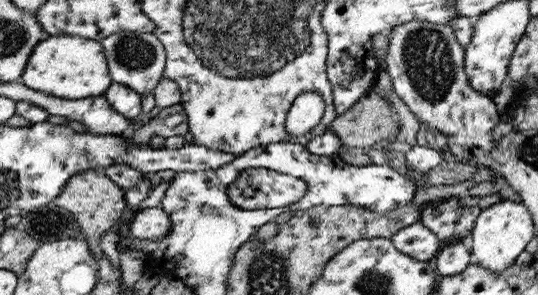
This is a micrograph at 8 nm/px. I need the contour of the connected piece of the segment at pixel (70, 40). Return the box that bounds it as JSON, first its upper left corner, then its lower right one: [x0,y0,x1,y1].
[21,35,113,99]

